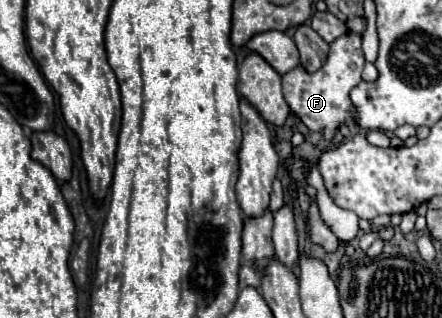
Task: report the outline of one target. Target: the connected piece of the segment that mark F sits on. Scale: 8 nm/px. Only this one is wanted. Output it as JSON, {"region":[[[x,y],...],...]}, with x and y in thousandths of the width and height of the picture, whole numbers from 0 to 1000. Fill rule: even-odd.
{"region":[[[787,97],[769,110],[742,160],[742,186],[733,204],[697,230],[683,204],[670,217],[652,223],[638,236],[638,267],[643,267],[643,311],[661,355],[701,406],[701,412],[724,412],[738,437],[751,437],[765,412],[769,393],[783,381],[805,381],[810,355],[805,336],[792,311],[792,286],[819,255],[819,217],[824,217],[824,160],[819,160],[819,110]]]}

